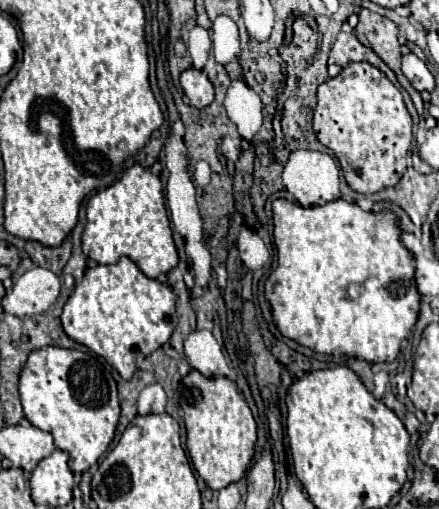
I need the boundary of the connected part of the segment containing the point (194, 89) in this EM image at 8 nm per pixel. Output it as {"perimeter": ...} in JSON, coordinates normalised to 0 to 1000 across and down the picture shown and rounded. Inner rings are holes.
{"perimeter":[[[431,134],[412,145],[412,173],[444,212],[467,212],[485,200],[485,165],[462,138]]]}

